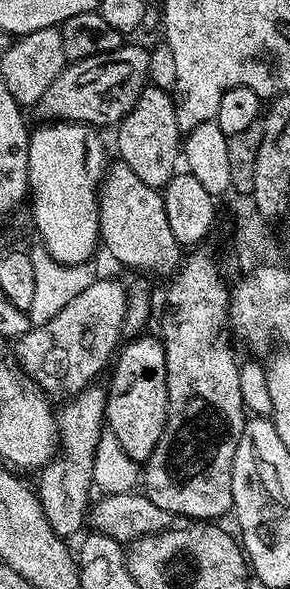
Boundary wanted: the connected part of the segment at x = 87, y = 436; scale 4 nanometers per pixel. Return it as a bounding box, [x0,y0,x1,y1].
[36,385,106,537]

